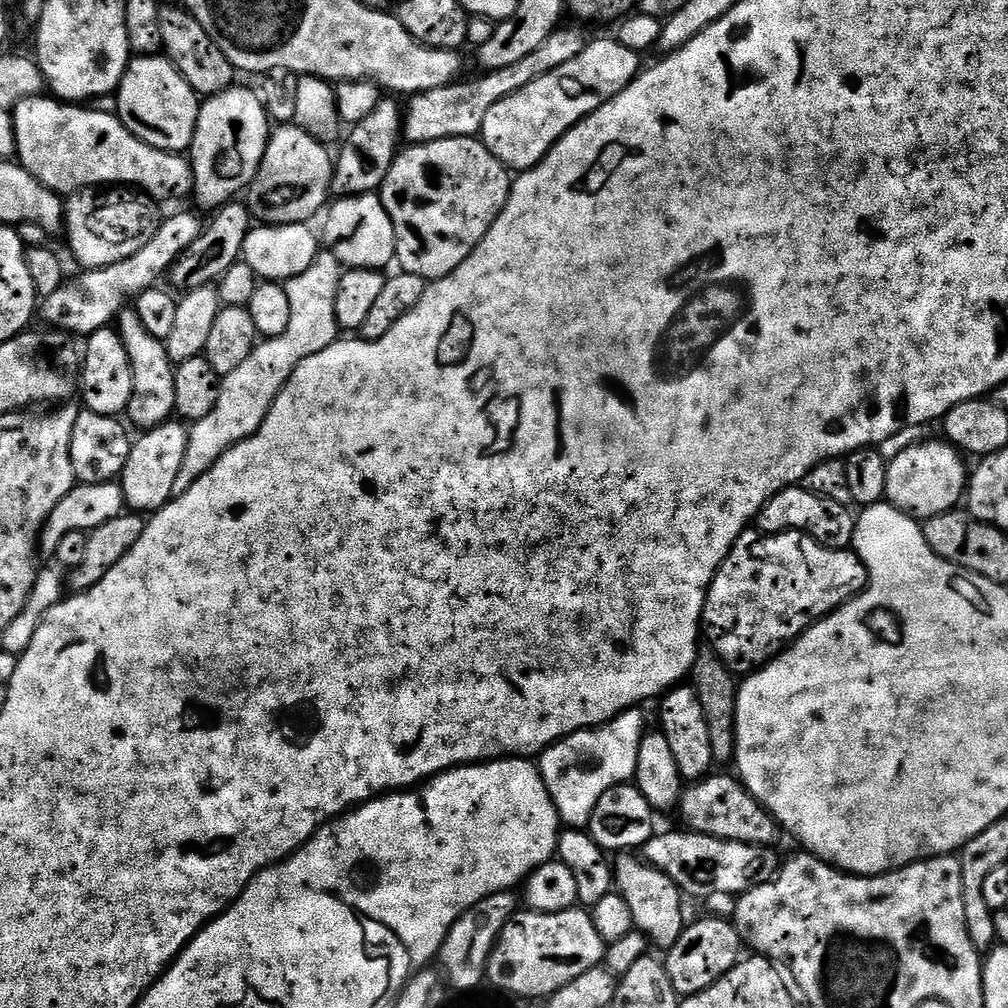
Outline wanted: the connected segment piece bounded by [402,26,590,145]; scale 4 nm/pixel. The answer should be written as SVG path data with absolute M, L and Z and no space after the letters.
M561 26L538 46L538 50L533 50L526 58L514 62L514 66L506 66L502 70L493 72L485 71L484 76L476 76L473 80L468 80L465 84L453 82L446 86L438 86L438 90L426 90L415 93L412 100L406 104L406 111L402 116L402 136L409 145L425 144L426 142L438 142L442 138L466 138L467 136L479 137L484 131L486 114L490 114L490 109L502 98L522 90L522 86L530 86L534 78L542 78L542 74L550 74L550 70L558 70L558 66L566 66L570 58L578 58L582 50L590 42L580 28L567 28Z

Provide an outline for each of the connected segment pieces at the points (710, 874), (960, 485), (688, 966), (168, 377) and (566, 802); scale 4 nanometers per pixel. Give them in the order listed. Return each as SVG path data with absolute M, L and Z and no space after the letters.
M679 830L654 835L642 849L643 859L669 876L685 897L697 896L704 900L707 896L739 897L741 892L748 892L754 886L773 880L780 872L782 856L775 847L763 848L757 844L734 842L714 838L706 834Z
M929 438L923 444L910 446L910 450L902 450L898 458L888 461L884 491L887 503L921 521L953 511L959 505L956 503L965 499L968 486L970 468L963 459L953 445L940 438Z
M708 916L705 920L696 920L687 925L674 946L667 949L662 963L668 972L674 990L683 998L696 996L702 990L714 986L724 975L740 963L742 959L742 941L735 923L731 919L719 920L716 916Z
M129 306L118 317L118 331L126 346L126 354L130 358L130 370L134 374L134 390L130 394L127 419L130 418L140 430L152 429L173 419L174 406L174 374L175 367L168 357L168 345L163 340L154 338L146 326L142 326L142 318L138 318L135 307Z
M639 707L629 708L609 724L585 728L557 744L544 749L538 756L538 767L561 821L573 829L591 825L598 798L619 784L629 783L636 775L638 750L646 735L644 716Z

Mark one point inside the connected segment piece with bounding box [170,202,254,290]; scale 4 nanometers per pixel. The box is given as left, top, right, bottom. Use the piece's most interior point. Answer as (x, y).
(220, 245)

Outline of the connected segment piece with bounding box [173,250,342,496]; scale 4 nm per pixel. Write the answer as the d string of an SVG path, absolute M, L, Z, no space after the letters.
M324 250L302 274L290 278L284 284L286 298L290 298L290 326L277 336L269 336L257 343L256 349L230 375L220 382L218 403L206 418L195 421L188 428L186 454L182 458L182 470L174 478L174 496L181 496L198 480L206 470L233 448L238 442L250 438L266 422L266 414L274 406L278 394L286 382L298 370L306 358L326 350L326 346L335 344L338 339L338 325L334 314L334 297L338 295L338 282L342 266L334 254Z

